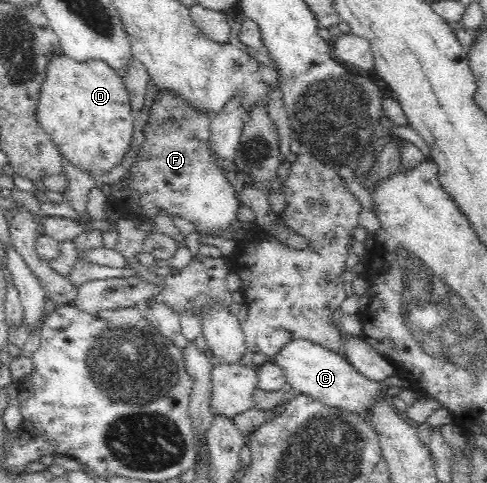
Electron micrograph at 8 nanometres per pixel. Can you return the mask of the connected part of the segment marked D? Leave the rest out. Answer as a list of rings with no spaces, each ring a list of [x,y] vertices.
[[[53,54],[46,66],[46,77],[42,82],[36,117],[41,129],[52,138],[59,154],[73,166],[102,180],[105,173],[117,168],[123,162],[133,140],[133,112],[130,107],[124,80],[101,59],[73,61],[65,54]]]

